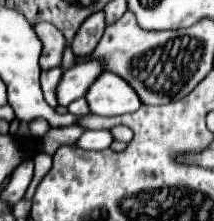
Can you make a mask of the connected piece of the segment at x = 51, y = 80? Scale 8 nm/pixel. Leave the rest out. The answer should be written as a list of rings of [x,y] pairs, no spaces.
[[[55,67],[55,69],[47,69],[41,73],[41,89],[43,89],[43,95],[45,95],[45,101],[55,109],[59,103],[57,103],[57,85],[61,81],[61,75],[63,75],[63,69],[61,67]]]

